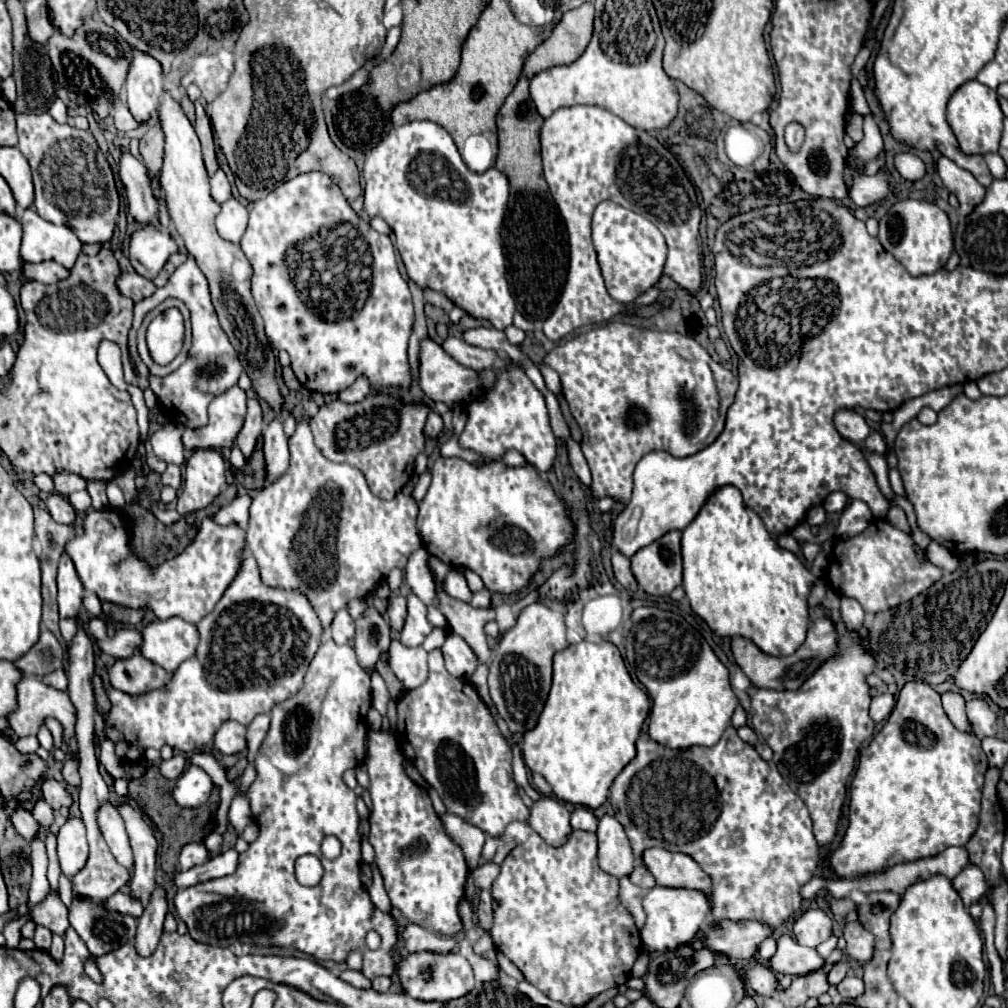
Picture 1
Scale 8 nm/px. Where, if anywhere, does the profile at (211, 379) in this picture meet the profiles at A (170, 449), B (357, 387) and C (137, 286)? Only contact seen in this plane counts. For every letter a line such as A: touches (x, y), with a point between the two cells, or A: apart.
A: touches (181, 422)
B: apart
C: touches (147, 297)

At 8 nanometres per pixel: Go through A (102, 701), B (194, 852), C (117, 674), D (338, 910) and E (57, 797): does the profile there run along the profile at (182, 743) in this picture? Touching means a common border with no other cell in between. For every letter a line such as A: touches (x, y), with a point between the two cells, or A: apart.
A: touches (109, 702)
B: apart
C: touches (142, 692)
D: touches (302, 678)
E: apart

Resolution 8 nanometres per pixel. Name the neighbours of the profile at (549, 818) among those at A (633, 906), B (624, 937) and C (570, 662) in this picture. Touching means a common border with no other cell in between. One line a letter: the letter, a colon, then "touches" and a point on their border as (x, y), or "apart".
A: apart
B: touches (550, 844)
C: touches (560, 799)

